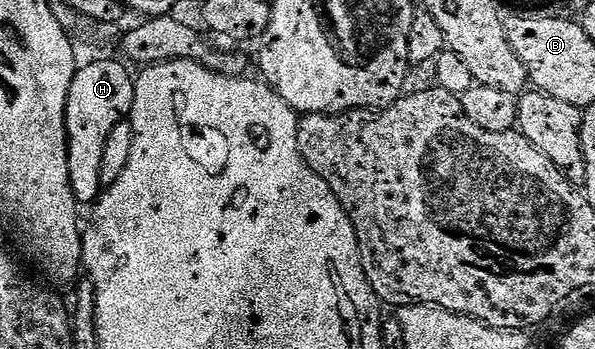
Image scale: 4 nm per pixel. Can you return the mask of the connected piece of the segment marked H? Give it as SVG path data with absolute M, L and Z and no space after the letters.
M110 59L93 60L89 67L77 69L74 80L70 84L70 92L66 100L66 132L68 133L68 163L70 164L70 188L74 192L77 203L95 203L102 193L102 152L106 148L106 136L114 132L114 124L125 121L132 113L134 104L133 75L128 75L129 67L123 61L111 62Z

